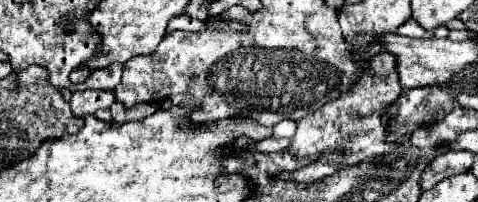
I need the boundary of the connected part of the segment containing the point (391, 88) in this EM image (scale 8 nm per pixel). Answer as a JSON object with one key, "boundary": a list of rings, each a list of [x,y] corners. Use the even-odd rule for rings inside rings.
{"boundary":[[[375,54],[361,72],[359,82],[355,82],[355,86],[351,86],[347,94],[339,94],[339,98],[323,104],[313,114],[307,114],[301,120],[297,120],[297,130],[291,138],[291,146],[287,148],[287,152],[299,158],[309,158],[309,164],[295,172],[282,173],[276,178],[311,184],[315,180],[339,172],[343,166],[359,164],[363,160],[385,154],[385,126],[381,124],[381,118],[387,112],[387,106],[395,102],[403,90],[393,64],[393,54]]]}

